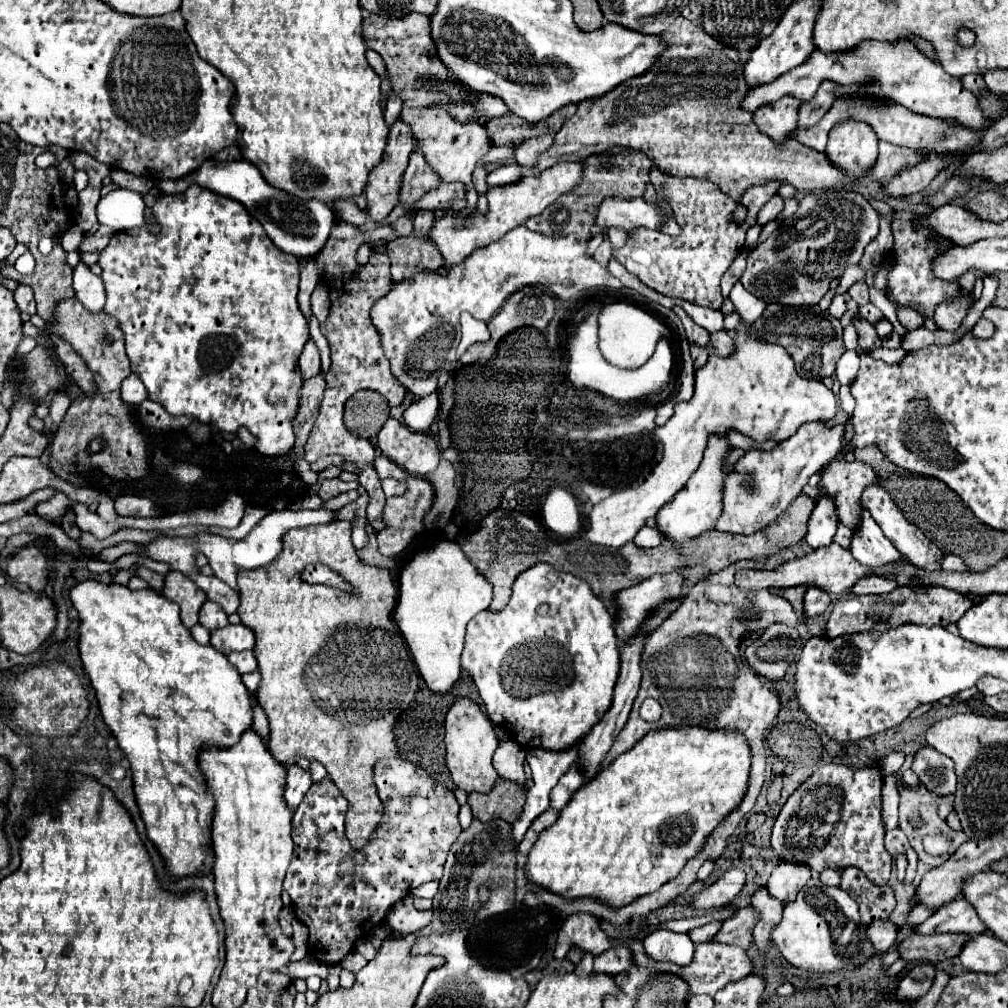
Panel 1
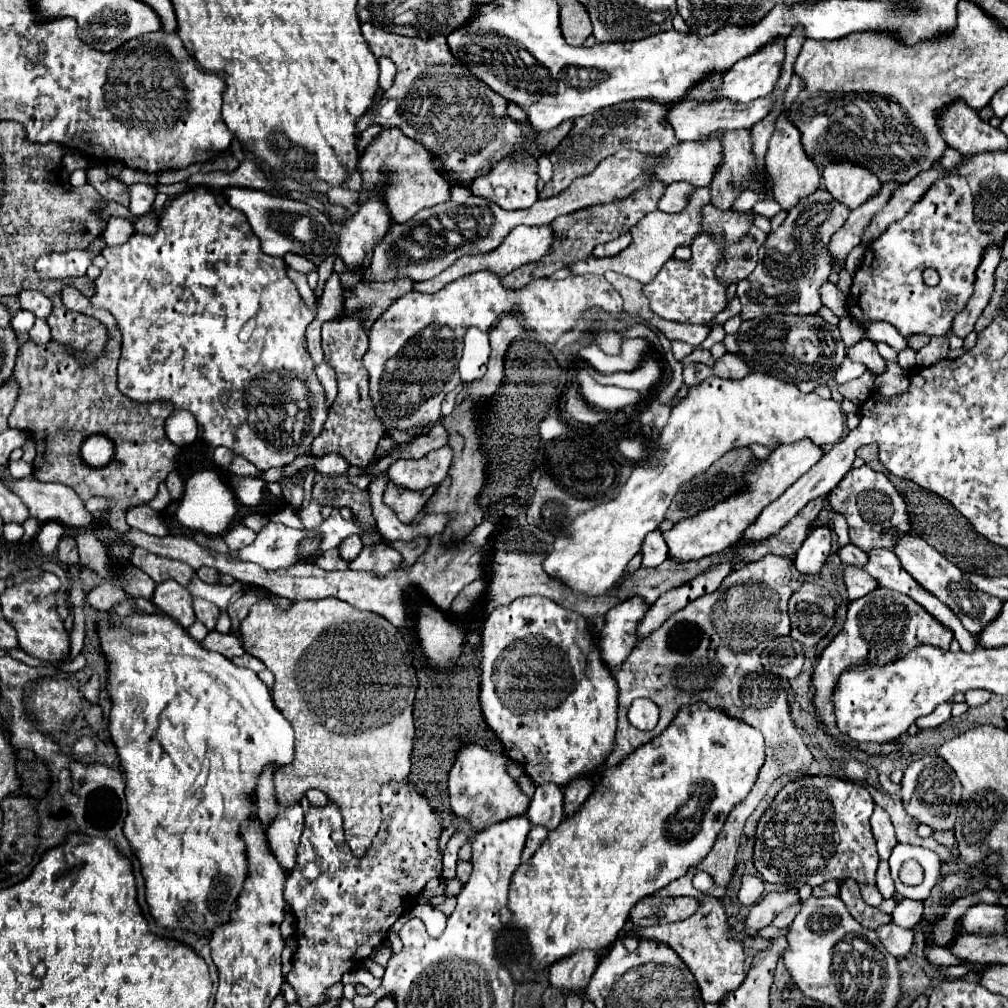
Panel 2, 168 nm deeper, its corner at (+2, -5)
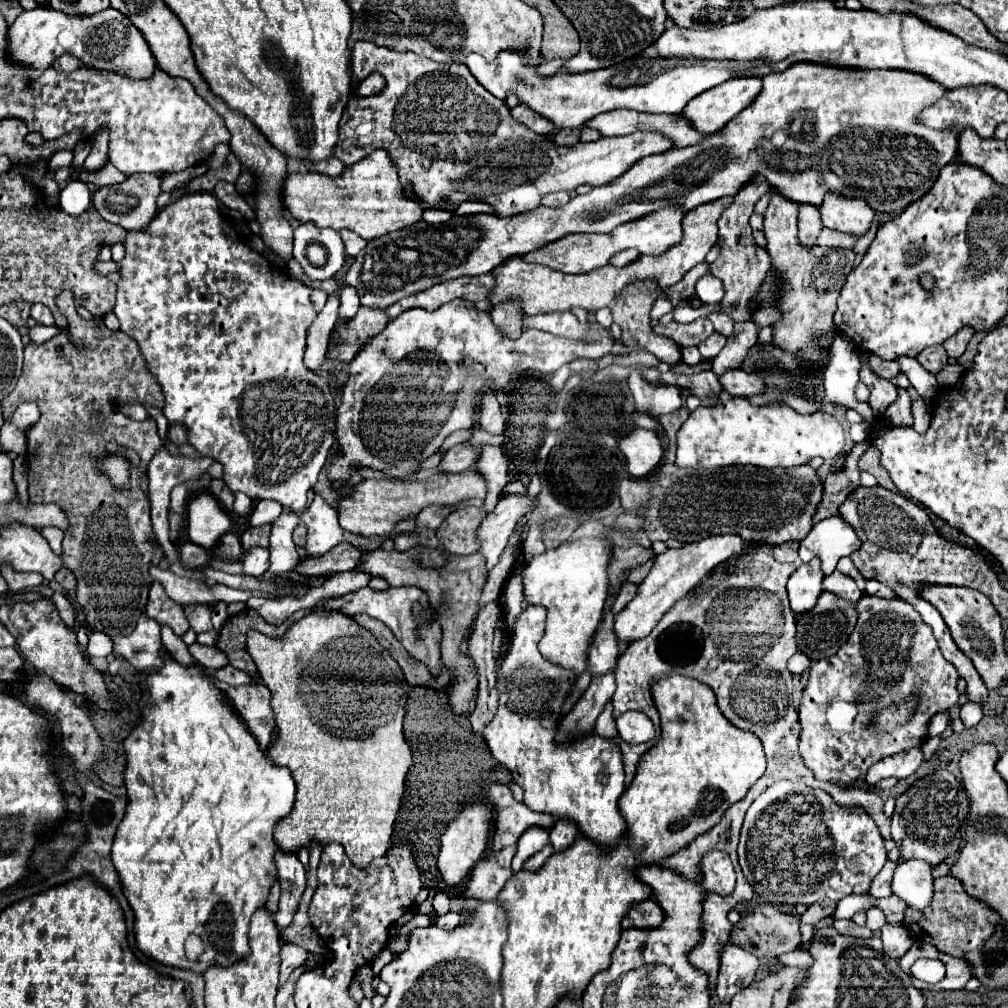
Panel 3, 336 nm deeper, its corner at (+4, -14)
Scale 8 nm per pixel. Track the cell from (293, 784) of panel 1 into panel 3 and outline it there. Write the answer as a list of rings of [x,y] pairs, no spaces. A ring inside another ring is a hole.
[[[278,849],[276,853],[276,867],[278,867],[280,889],[282,889],[276,923],[280,929],[284,929],[292,923],[292,917],[306,889],[306,871],[294,853],[284,853],[282,849]]]

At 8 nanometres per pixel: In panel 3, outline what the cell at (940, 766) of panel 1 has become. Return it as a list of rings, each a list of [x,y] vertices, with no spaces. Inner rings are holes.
[[[934,771],[932,775],[916,781],[904,795],[896,799],[896,809],[892,815],[892,841],[900,849],[900,859],[922,859],[930,863],[932,867],[940,863],[952,865],[958,857],[958,851],[962,847],[962,825],[968,815],[968,797],[960,781],[948,773],[948,771]]]

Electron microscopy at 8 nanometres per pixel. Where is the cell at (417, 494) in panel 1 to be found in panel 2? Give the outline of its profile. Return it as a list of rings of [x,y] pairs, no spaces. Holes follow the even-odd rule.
[[[448,446],[428,452],[420,460],[396,460],[388,468],[388,478],[408,490],[424,490],[444,482],[452,462],[452,450]]]

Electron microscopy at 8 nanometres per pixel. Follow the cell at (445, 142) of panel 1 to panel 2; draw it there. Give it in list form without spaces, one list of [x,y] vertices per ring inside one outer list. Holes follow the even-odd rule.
[[[386,128],[384,132],[380,132],[380,136],[376,140],[370,142],[370,146],[364,150],[362,160],[360,160],[360,172],[364,178],[364,188],[360,194],[350,192],[348,188],[332,188],[324,182],[312,184],[312,190],[326,194],[330,198],[330,202],[334,202],[334,204],[354,208],[354,204],[358,204],[360,200],[364,200],[368,196],[368,192],[372,190],[372,184],[382,184],[380,178],[384,178],[384,176],[380,172],[390,172],[388,184],[384,186],[384,202],[388,202],[392,220],[400,222],[400,224],[406,222],[408,218],[412,218],[422,208],[430,208],[434,204],[446,202],[452,196],[454,184],[436,166],[436,158],[432,158],[428,154],[428,150],[424,150],[424,146],[416,144],[416,140],[408,138],[402,130],[396,130],[396,128]]]

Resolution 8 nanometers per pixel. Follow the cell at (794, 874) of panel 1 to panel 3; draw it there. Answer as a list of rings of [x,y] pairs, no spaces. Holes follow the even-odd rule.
[[[732,943],[726,945],[720,957],[720,971],[716,981],[716,997],[720,1003],[730,1003],[730,999],[746,989],[756,975],[760,961],[746,953],[742,947],[736,947]]]

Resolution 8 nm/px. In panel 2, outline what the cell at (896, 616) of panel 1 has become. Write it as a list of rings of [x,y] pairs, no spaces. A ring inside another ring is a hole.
[[[876,588],[872,594],[868,594],[860,600],[852,600],[848,604],[844,628],[824,648],[824,652],[820,654],[818,664],[814,668],[814,680],[812,680],[814,702],[818,708],[820,720],[828,726],[830,734],[836,734],[842,742],[858,746],[858,748],[866,750],[868,754],[888,754],[888,752],[896,750],[900,746],[900,740],[886,742],[886,744],[856,744],[856,742],[844,738],[836,730],[832,704],[830,704],[830,696],[832,696],[832,690],[836,686],[836,680],[838,680],[840,672],[852,664],[874,664],[874,662],[884,664],[888,660],[904,656],[916,644],[934,644],[934,646],[940,646],[942,650],[948,650],[950,642],[952,642],[952,630],[948,630],[946,626],[940,626],[940,622],[936,622],[936,618],[932,618],[932,614],[928,614],[920,604],[916,604],[906,594]]]

